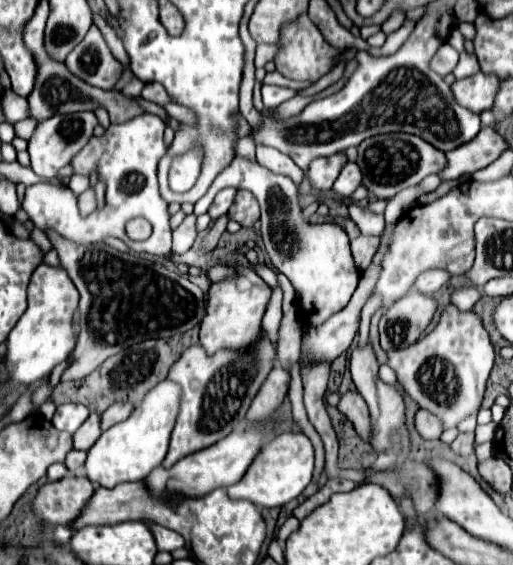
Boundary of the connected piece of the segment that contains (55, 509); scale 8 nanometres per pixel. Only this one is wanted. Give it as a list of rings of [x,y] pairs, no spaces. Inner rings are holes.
[[[65,476],[39,488],[39,494],[33,502],[33,512],[47,524],[67,526],[81,516],[93,494],[95,486],[85,476]]]

